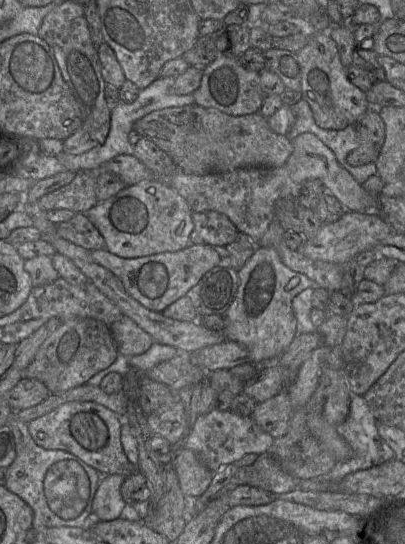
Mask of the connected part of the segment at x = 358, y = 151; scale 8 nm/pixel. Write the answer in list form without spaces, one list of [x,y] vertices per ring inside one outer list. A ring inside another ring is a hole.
[[[370,108],[354,124],[358,146],[346,158],[354,167],[376,162],[385,141],[385,124],[379,109]]]

